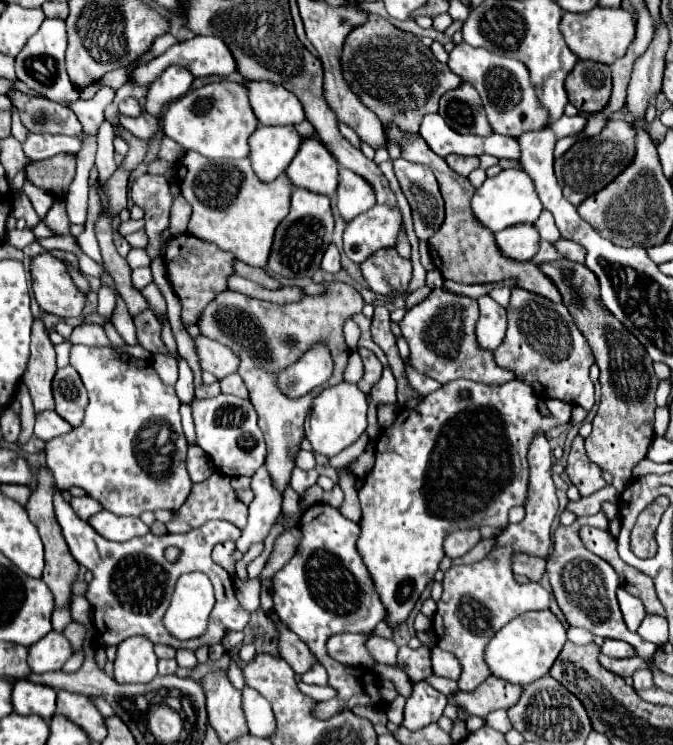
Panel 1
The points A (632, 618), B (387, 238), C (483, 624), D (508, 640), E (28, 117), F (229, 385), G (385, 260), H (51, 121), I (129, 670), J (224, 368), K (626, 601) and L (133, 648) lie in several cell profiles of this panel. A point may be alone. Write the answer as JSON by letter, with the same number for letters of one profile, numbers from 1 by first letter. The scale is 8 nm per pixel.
{"A":1,"B":2,"C":3,"D":4,"E":5,"F":6,"G":7,"H":5,"I":8,"J":9,"K":1,"L":8}

